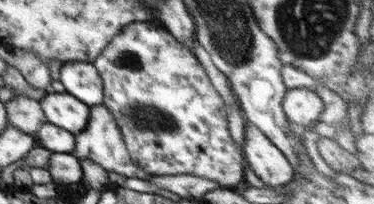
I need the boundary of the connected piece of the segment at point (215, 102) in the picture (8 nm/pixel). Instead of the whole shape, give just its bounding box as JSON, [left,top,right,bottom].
[92,21,243,188]

